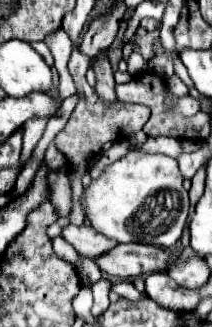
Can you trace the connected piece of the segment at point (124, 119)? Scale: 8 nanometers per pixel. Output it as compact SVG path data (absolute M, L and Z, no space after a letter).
M73 47L71 59L69 59L69 71L73 75L73 81L77 85L77 91L79 91L81 99L79 99L75 111L71 113L67 125L63 127L63 131L59 131L57 137L55 137L57 151L61 151L65 155L65 159L69 161L69 165L75 171L71 175L71 213L69 213L69 221L73 225L83 225L83 219L85 219L79 199L81 199L81 193L83 193L81 177L87 173L89 161L101 153L101 149L103 149L103 145L107 141L119 141L119 139L131 137L133 133L141 131L143 125L149 119L149 109L143 107L143 105L129 105L129 103L121 103L121 101L106 103L103 99L99 99L97 93L95 93L95 89L85 79L85 73L87 73L91 61L93 59L89 55L83 55L77 47Z

